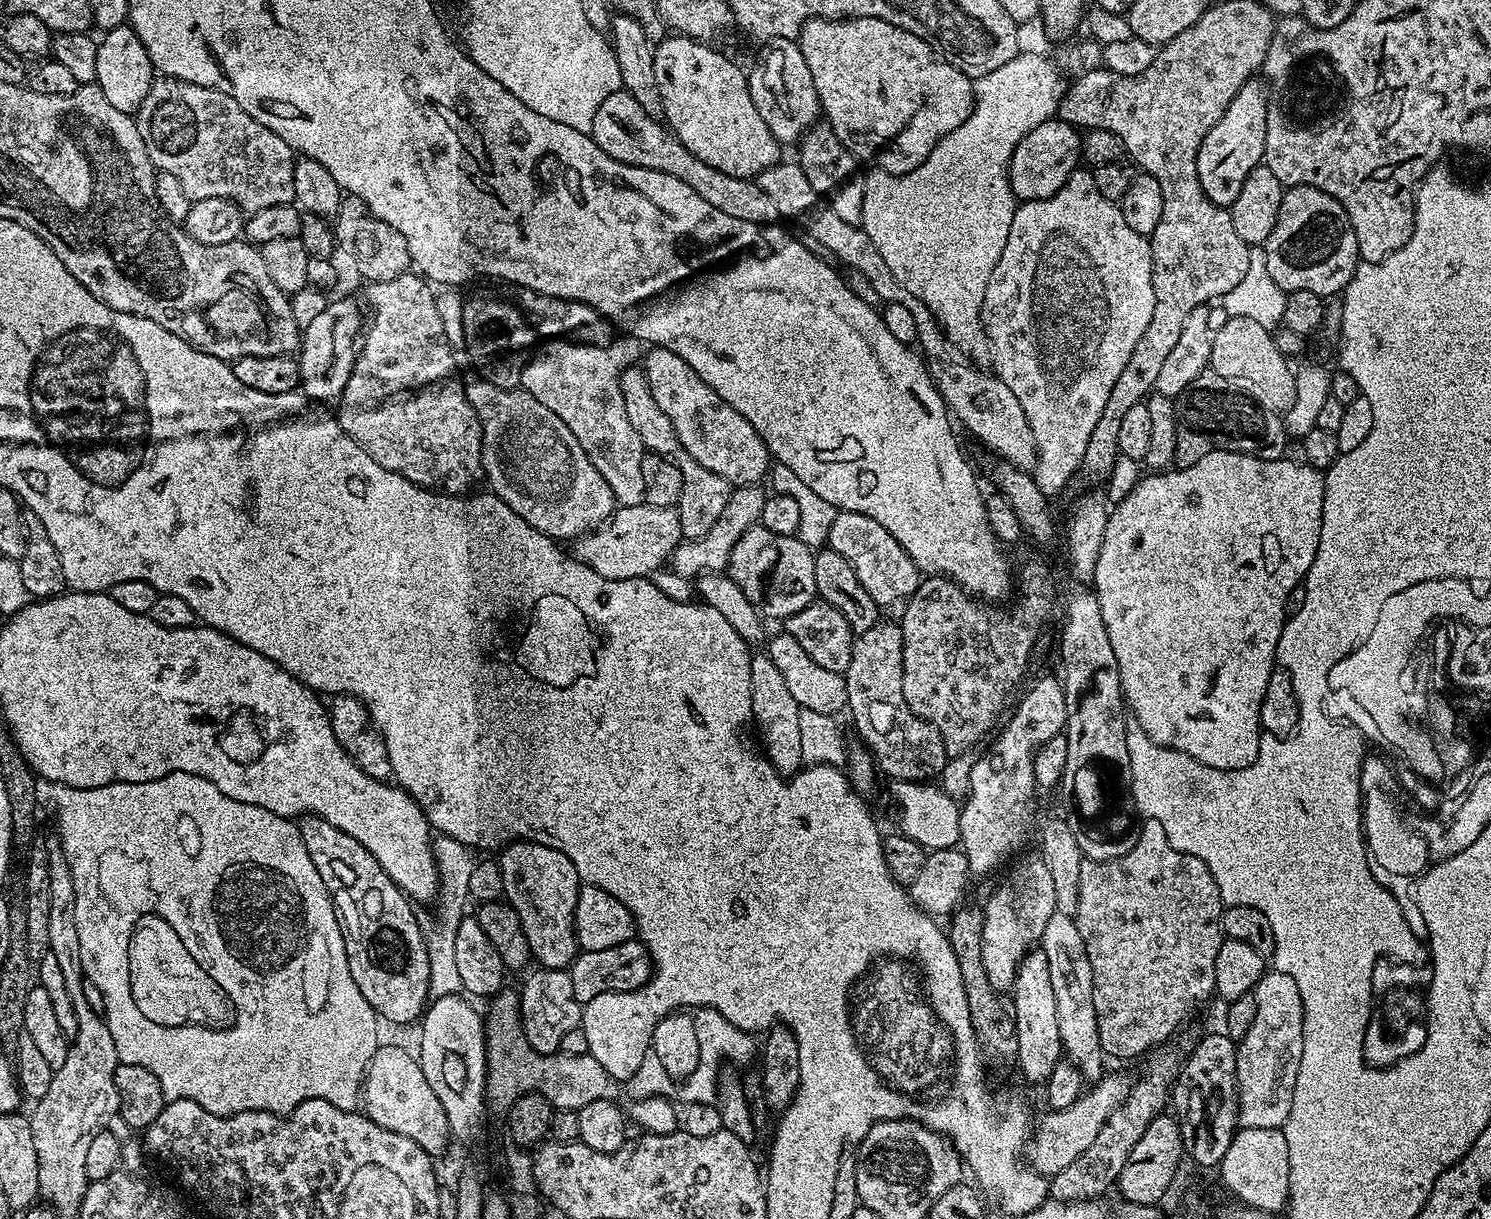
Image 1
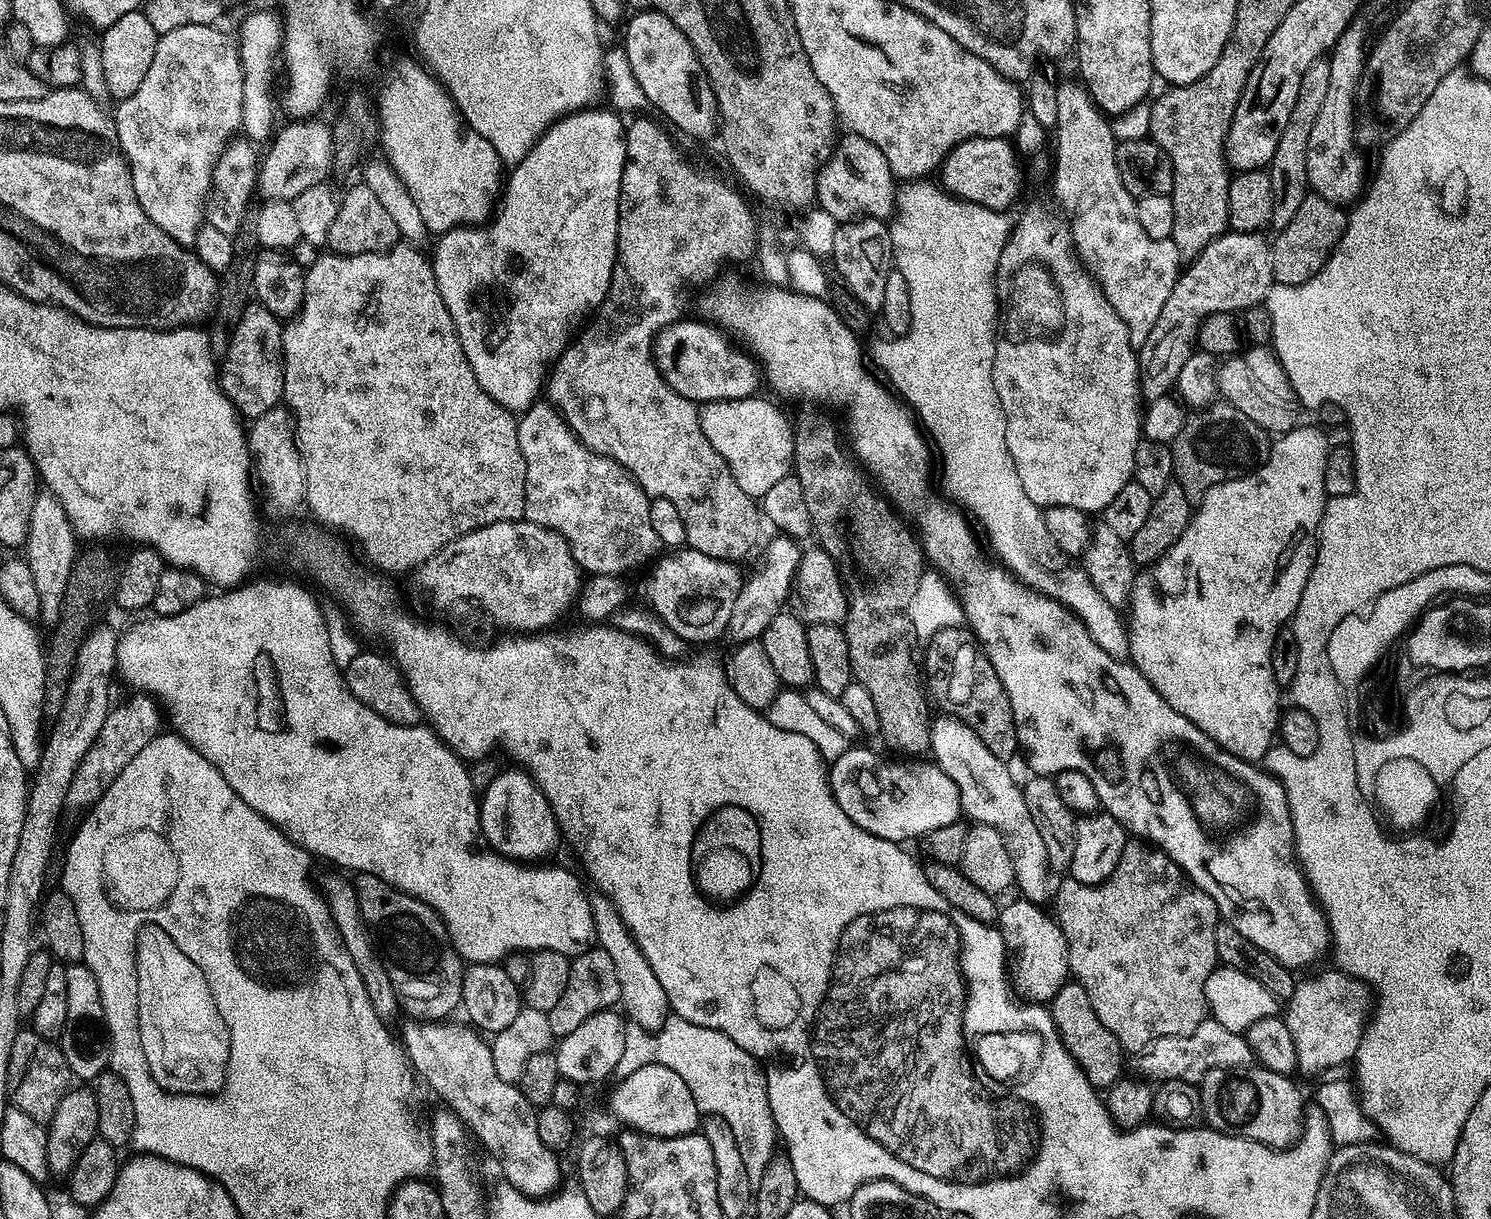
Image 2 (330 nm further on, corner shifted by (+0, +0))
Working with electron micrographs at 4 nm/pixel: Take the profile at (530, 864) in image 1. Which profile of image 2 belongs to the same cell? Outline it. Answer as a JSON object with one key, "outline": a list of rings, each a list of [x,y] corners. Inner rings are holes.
{"outline":[[[511,766],[505,772],[500,772],[488,785],[484,792],[479,793],[478,803],[480,806],[480,835],[483,843],[487,844],[491,851],[499,856],[507,856],[508,859],[517,862],[540,862],[556,848],[556,843],[562,840],[562,831],[556,824],[556,815],[552,812],[550,802],[542,794],[542,790],[536,785],[535,780],[528,775],[527,771],[519,767]]]}

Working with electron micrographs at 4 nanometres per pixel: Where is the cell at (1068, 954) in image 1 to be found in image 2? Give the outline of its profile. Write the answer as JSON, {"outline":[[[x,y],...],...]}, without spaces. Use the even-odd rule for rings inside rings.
{"outline":[[[947,714],[937,715],[932,722],[932,746],[930,756],[934,763],[943,770],[947,776],[958,786],[960,807],[963,815],[973,816],[971,819],[977,824],[994,826],[1004,835],[1006,850],[1010,850],[1010,858],[1014,866],[1016,879],[1015,887],[1020,887],[1019,895],[1035,904],[1043,905],[1044,899],[1049,899],[1050,884],[1048,888],[1048,875],[1050,869],[1046,858],[1046,845],[1038,835],[1038,825],[1034,818],[1030,818],[1030,806],[1026,806],[1024,789],[1012,777],[1009,765],[999,760],[966,726],[957,718]]]}

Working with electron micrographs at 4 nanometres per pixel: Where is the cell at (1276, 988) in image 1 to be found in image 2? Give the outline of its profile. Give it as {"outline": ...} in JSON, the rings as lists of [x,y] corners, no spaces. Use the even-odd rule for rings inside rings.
{"outline":[[[1331,971],[1314,980],[1297,983],[1294,994],[1286,1001],[1285,1008],[1288,1009],[1282,1012],[1290,1034],[1294,1034],[1294,1050],[1298,1050],[1296,1067],[1301,1073],[1328,1072],[1347,1060],[1349,1063],[1366,1031],[1366,1021],[1370,1016],[1368,999],[1373,999],[1373,990],[1356,976]]]}

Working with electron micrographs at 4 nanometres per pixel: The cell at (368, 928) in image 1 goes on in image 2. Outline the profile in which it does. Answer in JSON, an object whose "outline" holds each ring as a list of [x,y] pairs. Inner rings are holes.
{"outline":[[[361,872],[354,883],[362,918],[371,928],[372,939],[385,959],[397,997],[403,998],[403,1011],[421,1022],[440,1022],[451,1017],[448,1015],[462,1004],[466,961],[452,945],[444,919],[429,904],[391,888],[374,874]]]}

